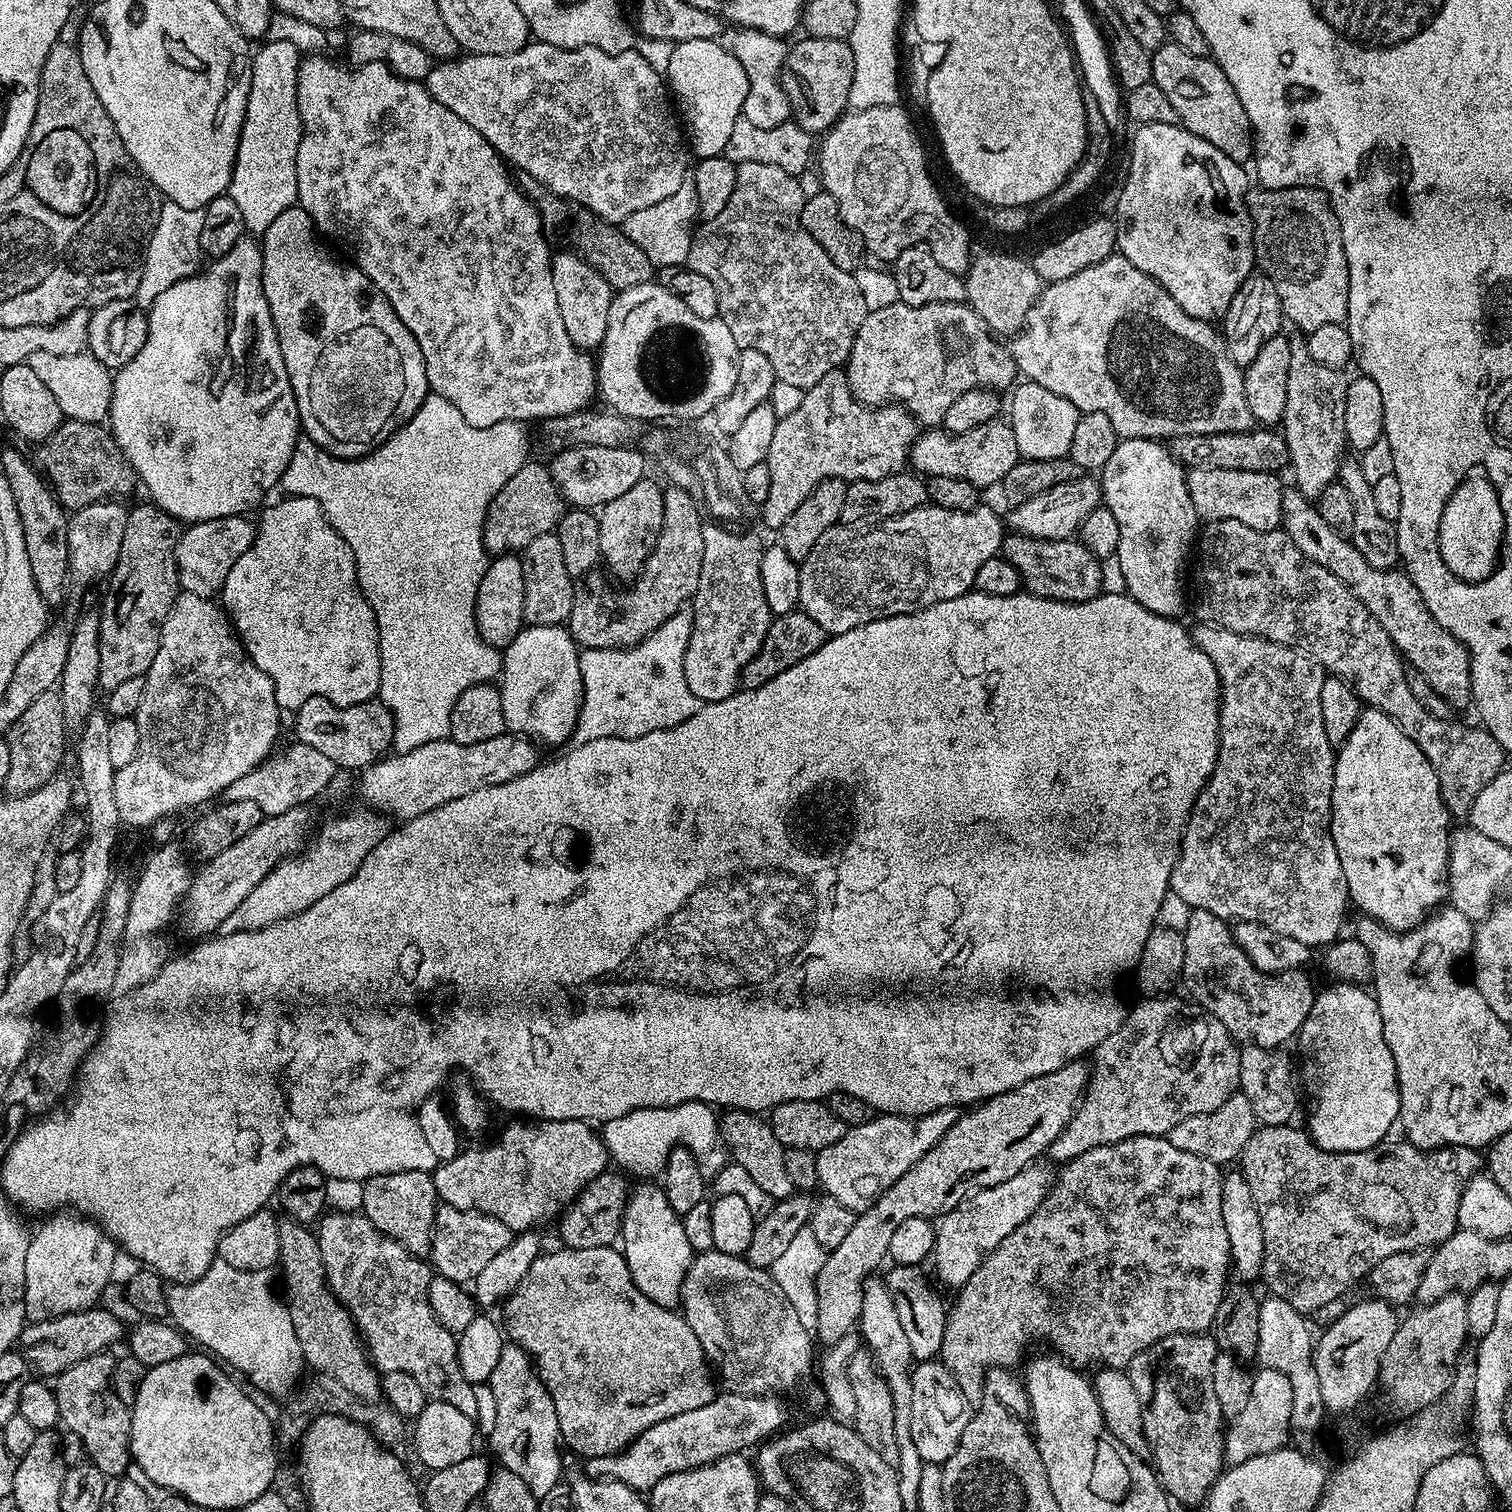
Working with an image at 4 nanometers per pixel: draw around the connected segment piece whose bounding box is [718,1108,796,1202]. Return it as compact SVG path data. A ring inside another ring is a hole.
M740 1108L725 1111L719 1117L719 1139L728 1143L732 1151L731 1159L755 1182L761 1190L766 1190L773 1202L785 1200L796 1192L794 1182L790 1182L790 1174L786 1171L786 1154L784 1144L774 1138L771 1123L763 1115L754 1112L743 1112Z

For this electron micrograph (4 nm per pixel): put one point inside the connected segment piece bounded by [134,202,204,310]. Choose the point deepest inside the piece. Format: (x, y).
(173, 253)

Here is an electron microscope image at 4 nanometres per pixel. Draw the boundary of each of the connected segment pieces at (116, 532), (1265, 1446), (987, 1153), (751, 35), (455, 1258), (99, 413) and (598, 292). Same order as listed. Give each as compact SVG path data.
M116 498L98 500L85 508L75 509L68 518L68 584L76 588L88 588L95 580L103 581L111 577L116 568L118 554L122 550L122 534L126 530L126 522L130 515L129 509L123 508Z
M1261 1367L1252 1377L1250 1398L1236 1416L1227 1421L1224 1434L1224 1463L1241 1464L1258 1454L1270 1454L1285 1447L1290 1440L1290 1402L1294 1402L1294 1390L1290 1390L1290 1378L1278 1374L1278 1370Z
M1083 1059L1071 1060L1066 1066L1058 1070L1050 1070L1050 1074L1042 1074L1038 1078L1030 1078L1030 1082L1022 1082L1022 1086L1014 1086L1014 1090L1006 1090L1006 1094L998 1094L994 1098L983 1101L971 1110L965 1111L942 1134L942 1138L926 1155L918 1158L898 1182L894 1182L885 1188L879 1198L874 1201L866 1211L857 1215L854 1227L846 1234L846 1239L837 1248L831 1249L825 1255L822 1262L822 1270L818 1270L816 1279L816 1297L818 1298L818 1336L825 1340L825 1345L837 1343L844 1335L851 1333L859 1325L860 1311L862 1310L862 1286L868 1281L868 1277L877 1271L880 1263L885 1263L890 1238L894 1230L906 1218L915 1216L927 1216L939 1218L944 1216L954 1206L958 1206L967 1196L977 1192L980 1188L998 1186L1006 1182L1006 1178L1014 1178L1023 1168L1039 1161L1048 1151L1048 1147L1062 1134L1066 1122L1076 1112L1076 1106L1080 1103L1084 1087L1088 1084L1090 1068Z
M741 28L735 34L737 36L730 43L730 51L736 55L738 62L742 62L742 70L746 70L748 79L742 117L763 130L770 131L772 127L780 127L790 120L792 114L792 100L786 88L784 92L780 85L780 71L785 71L789 45L781 37L753 28Z
M441 1203L436 1210L436 1227L432 1233L430 1260L439 1275L467 1285L475 1281L478 1274L482 1274L482 1266L486 1266L486 1262L490 1262L494 1254L510 1246L513 1237L513 1232L496 1216L458 1210L454 1206Z
M37 350L35 354L30 354L26 362L30 370L34 370L34 375L48 387L50 394L54 394L54 399L58 401L65 418L91 424L107 421L112 401L113 373L106 366L102 366L102 362L98 362L98 358L94 358L91 352L85 350L78 354L49 354L47 350Z
M560 250L552 257L552 277L554 295L558 298L558 310L562 313L562 322L566 325L566 334L576 348L585 350L599 349L606 338L606 322L610 318L610 306L614 289L590 262L586 262L574 250Z

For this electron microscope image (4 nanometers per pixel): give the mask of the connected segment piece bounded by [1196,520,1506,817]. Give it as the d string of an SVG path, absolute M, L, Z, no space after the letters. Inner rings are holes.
M1237 520L1207 521L1198 536L1198 556L1199 552L1200 565L1196 568L1196 616L1200 624L1214 624L1217 628L1225 628L1238 633L1240 636L1257 636L1287 648L1303 650L1313 660L1318 661L1331 675L1346 681L1367 707L1382 710L1382 714L1394 718L1394 722L1398 722L1398 726L1402 726L1402 730L1406 730L1406 735L1416 743L1418 750L1422 750L1422 754L1426 754L1426 762L1430 762L1430 766L1434 766L1434 774L1438 774L1438 786L1442 794L1442 802L1448 807L1448 811L1453 817L1467 817L1471 813L1474 798L1478 798L1478 794L1482 794L1482 786L1486 786L1486 782L1493 780L1506 767L1506 757L1502 746L1488 733L1487 728L1483 726L1471 728L1468 724L1456 724L1455 719L1434 718L1434 714L1430 714L1430 710L1426 710L1426 706L1422 706L1422 702L1418 702L1418 698L1414 698L1414 693L1410 690L1410 682L1406 682L1406 661L1394 646L1390 634L1386 634L1386 630L1382 630L1382 626L1374 618L1374 614L1370 614L1370 610L1366 610L1366 606L1362 606L1362 602L1358 602L1356 595L1342 581L1334 578L1334 574L1330 574L1330 570L1318 566L1318 562L1306 558L1306 554L1302 554L1302 550L1298 550L1298 546L1294 546L1294 542L1284 531L1259 532Z

